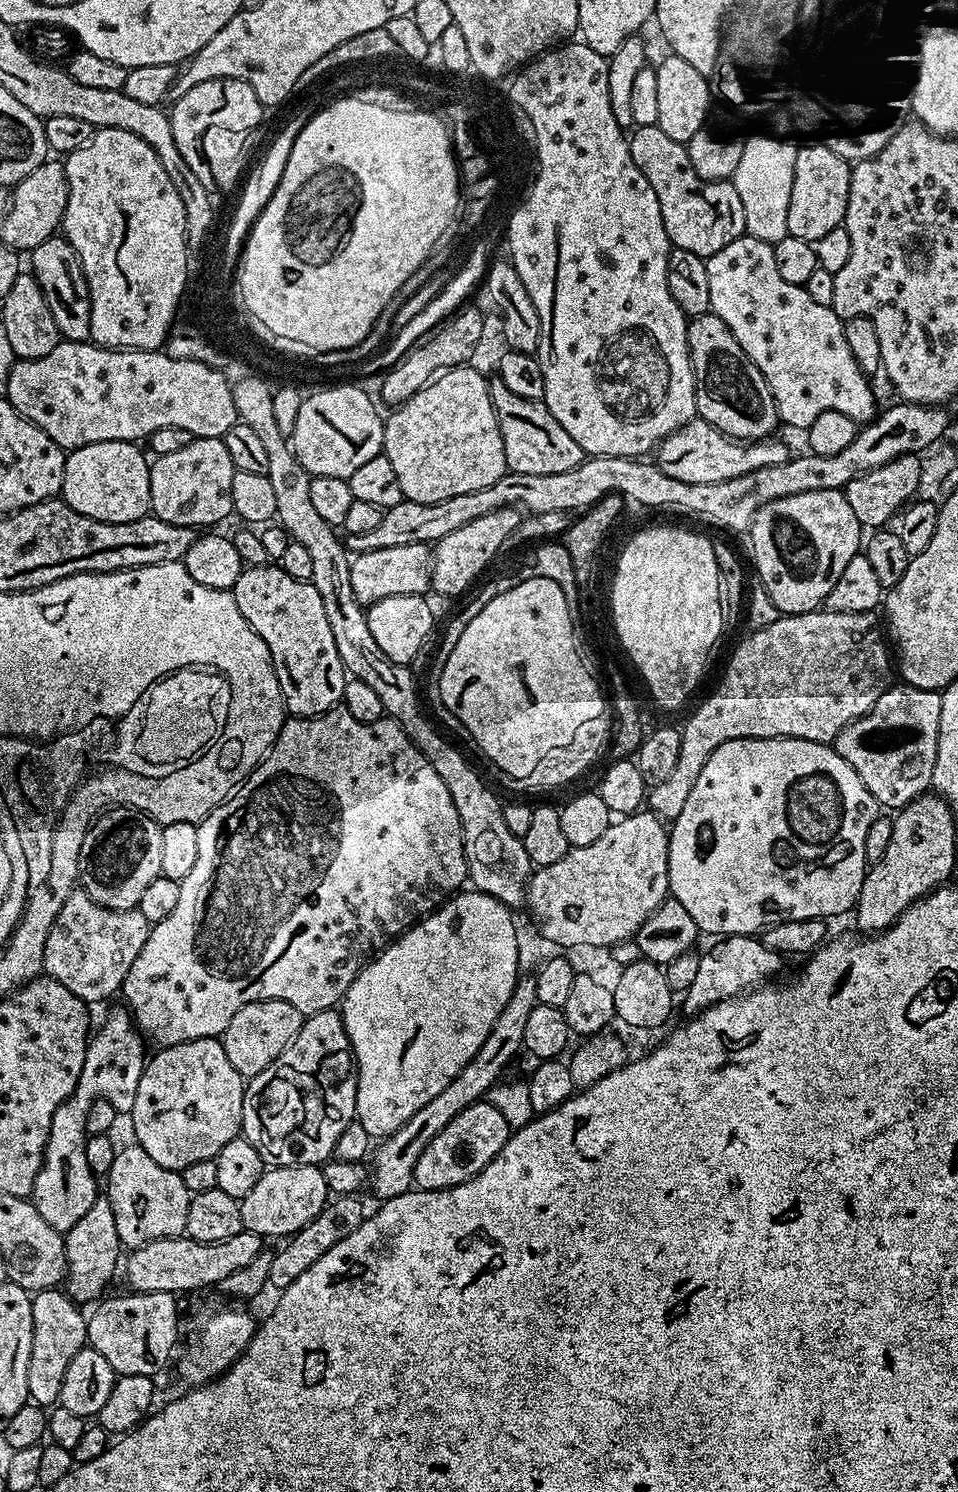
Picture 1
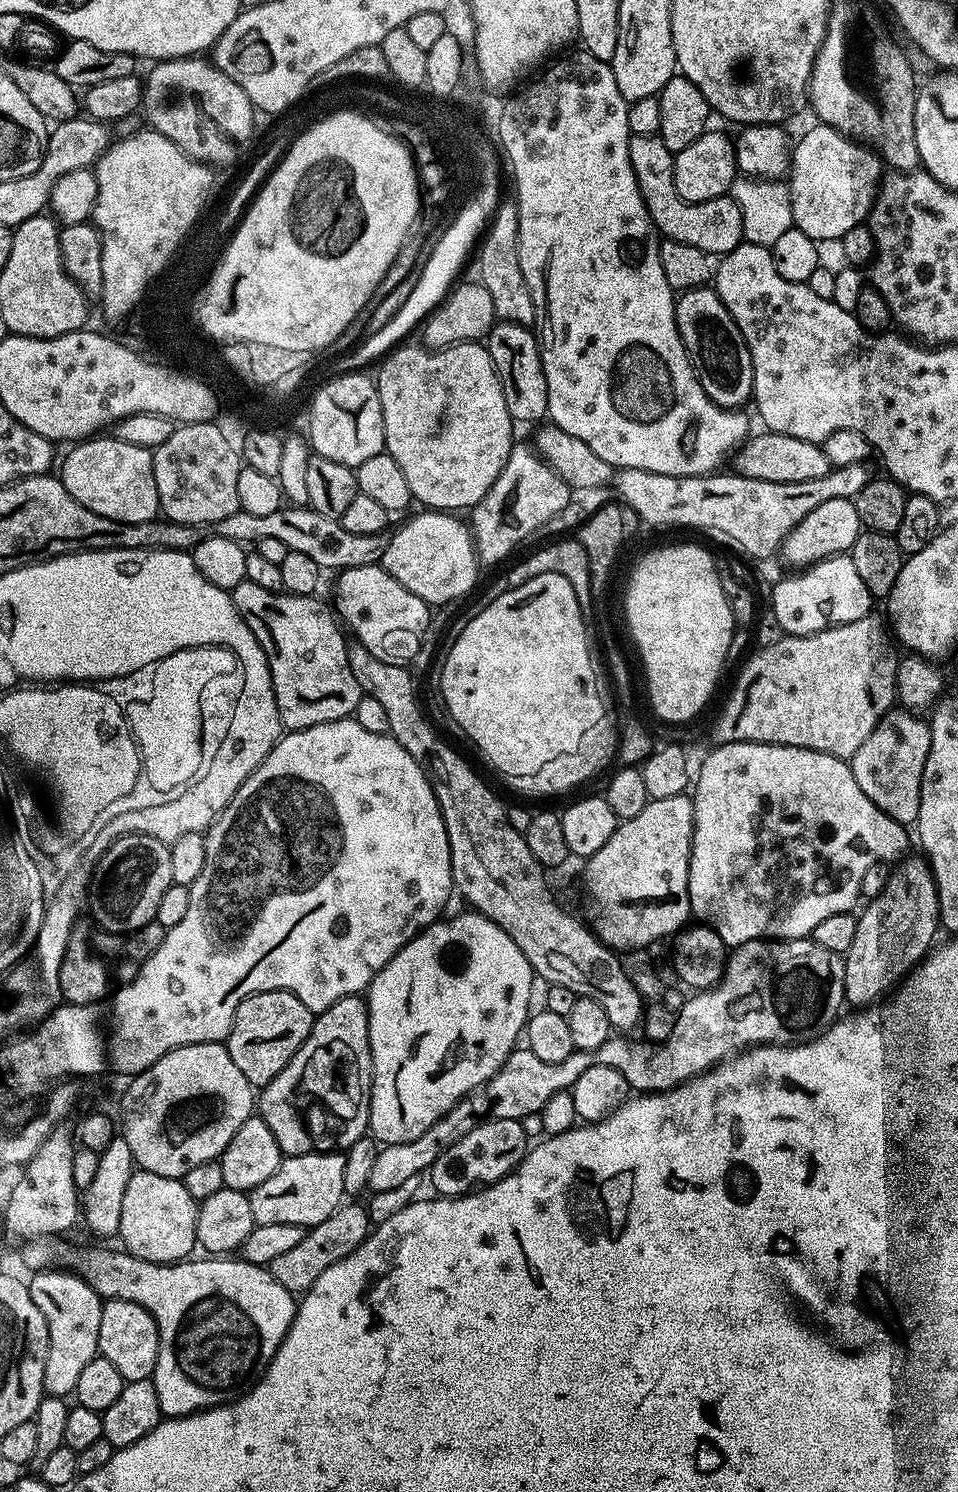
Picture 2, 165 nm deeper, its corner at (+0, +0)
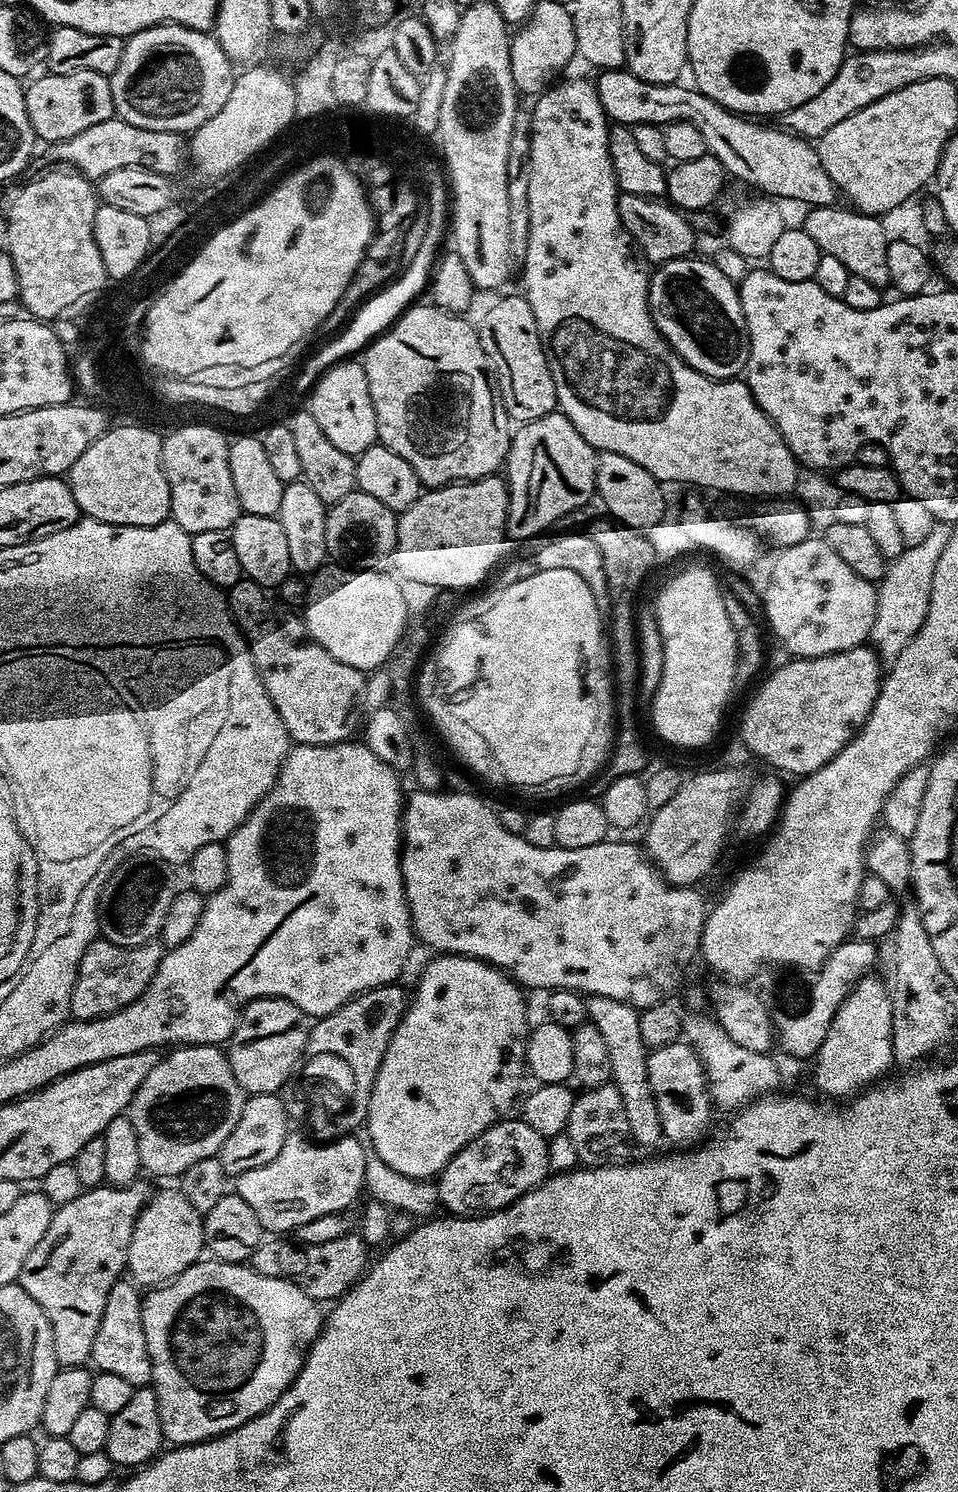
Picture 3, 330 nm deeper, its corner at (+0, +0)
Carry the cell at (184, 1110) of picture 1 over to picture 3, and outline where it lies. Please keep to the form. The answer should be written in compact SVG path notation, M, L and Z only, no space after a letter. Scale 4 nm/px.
M190 1044L171 1049L138 1086L130 1105L134 1134L138 1134L140 1167L156 1176L179 1177L194 1162L219 1153L222 1142L242 1114L246 1093L240 1087L223 1047Z

